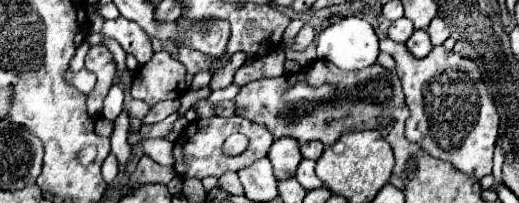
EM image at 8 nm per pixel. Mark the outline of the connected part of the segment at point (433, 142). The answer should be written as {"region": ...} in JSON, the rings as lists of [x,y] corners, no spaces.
{"region":[[[382,39],[380,49],[394,57],[396,73],[406,93],[406,105],[410,107],[410,119],[406,121],[406,137],[426,149],[432,157],[450,161],[454,169],[460,169],[460,173],[466,173],[476,181],[486,175],[492,175],[492,153],[498,137],[498,113],[490,93],[484,87],[478,65],[470,59],[464,59],[460,53],[446,51],[444,47],[434,47],[424,59],[416,59],[406,49],[406,45],[394,43],[392,39]]]}

